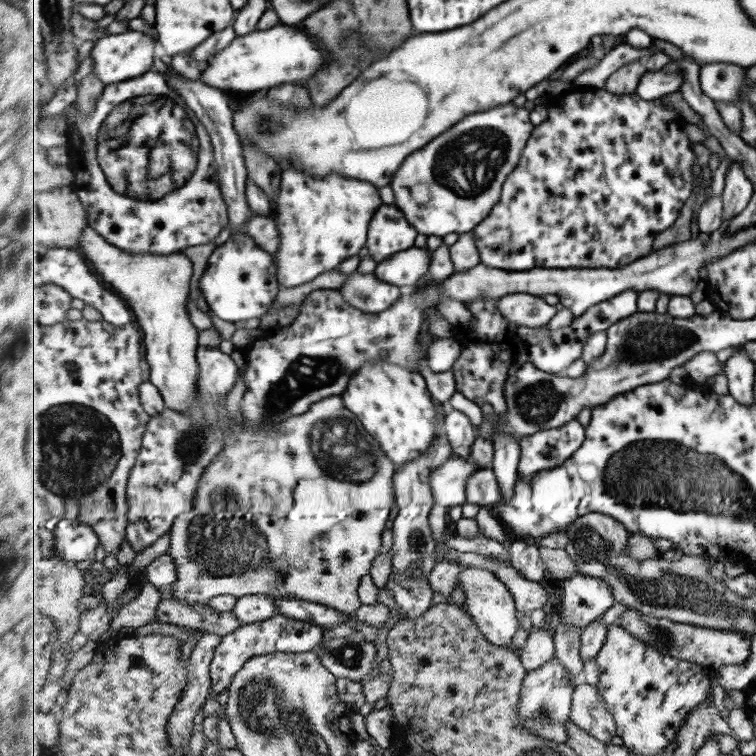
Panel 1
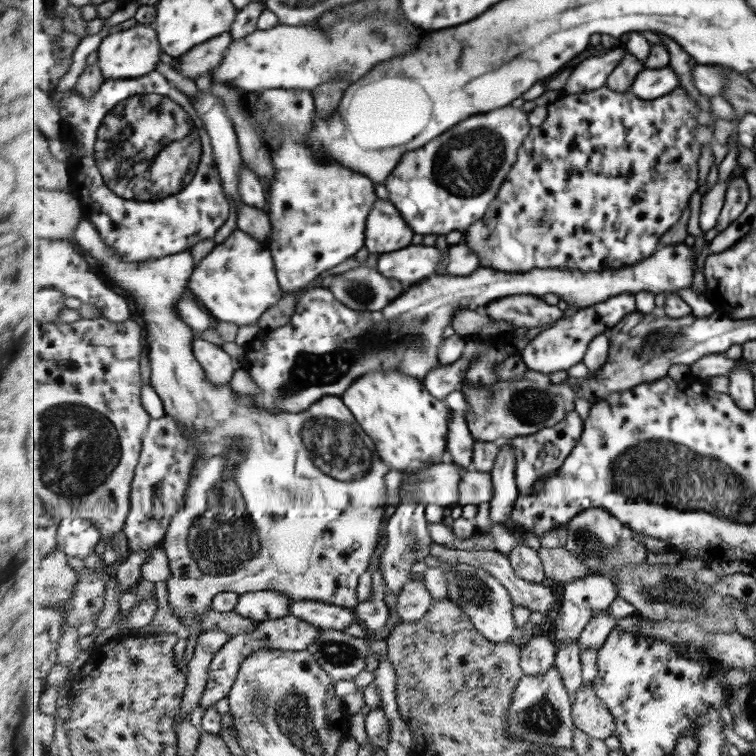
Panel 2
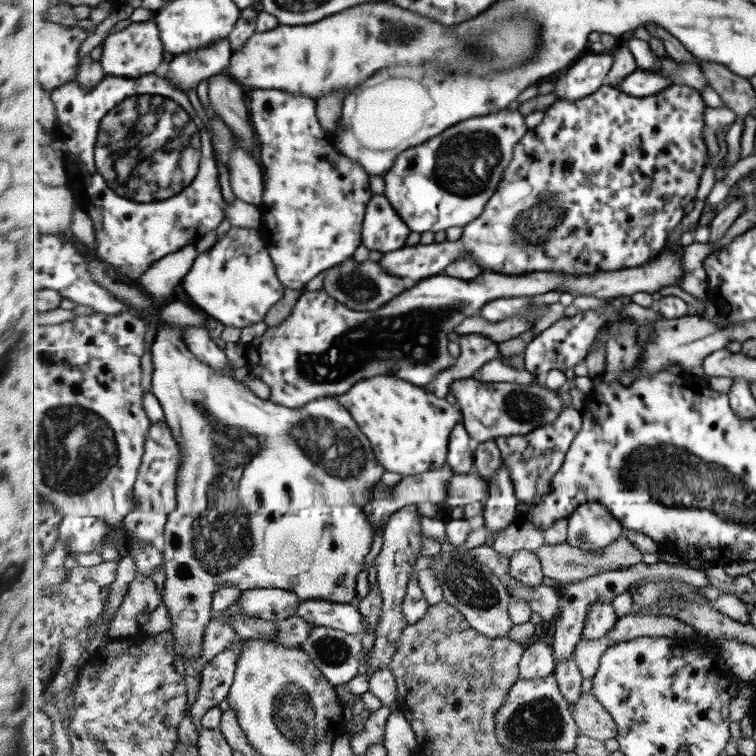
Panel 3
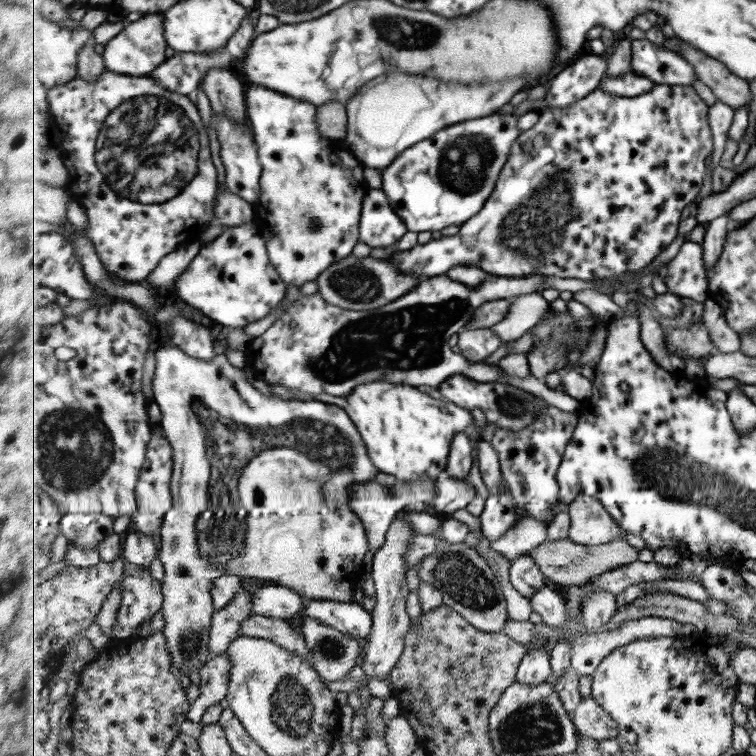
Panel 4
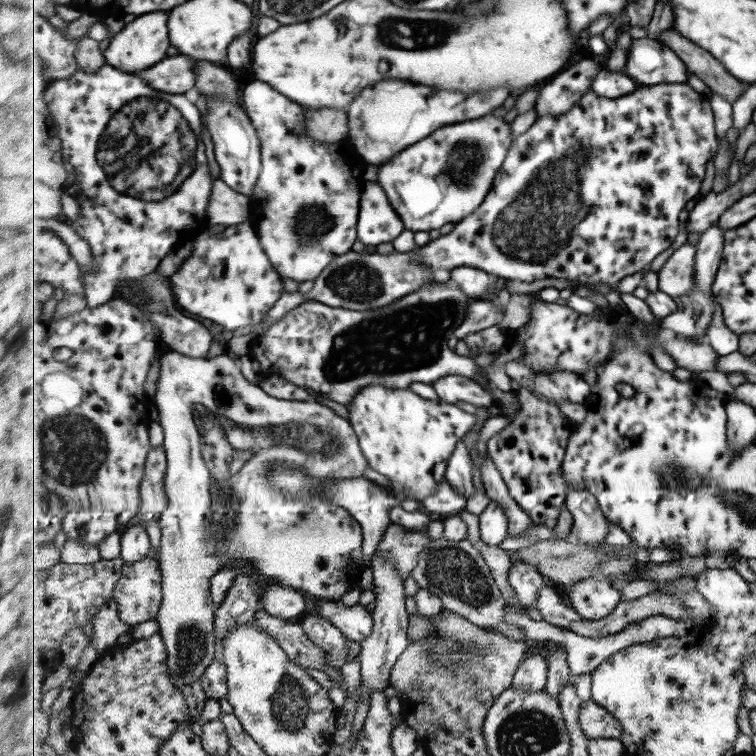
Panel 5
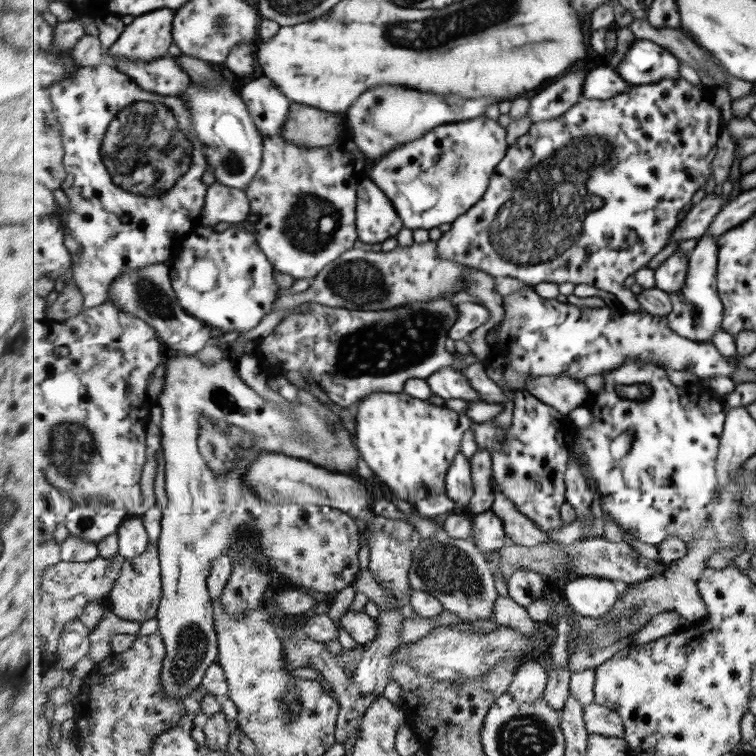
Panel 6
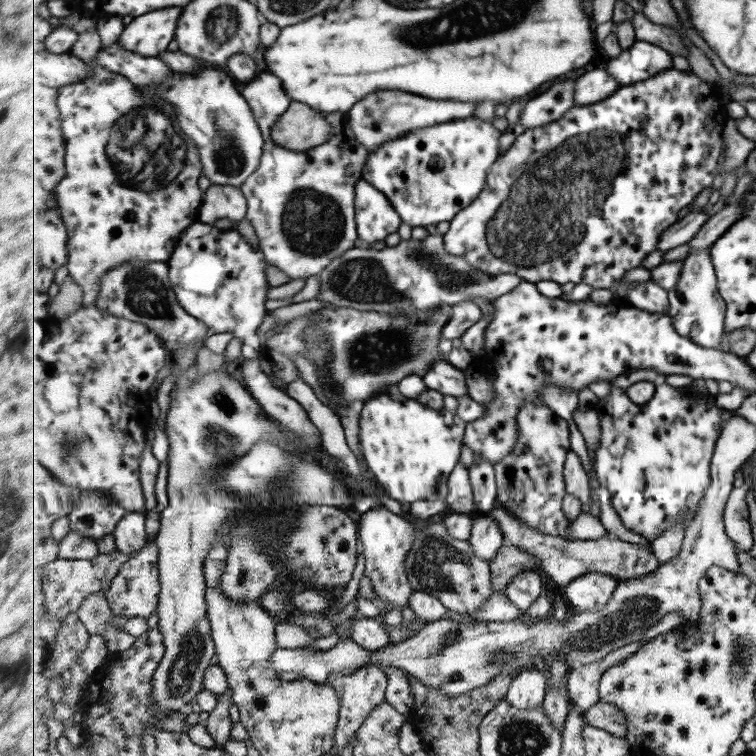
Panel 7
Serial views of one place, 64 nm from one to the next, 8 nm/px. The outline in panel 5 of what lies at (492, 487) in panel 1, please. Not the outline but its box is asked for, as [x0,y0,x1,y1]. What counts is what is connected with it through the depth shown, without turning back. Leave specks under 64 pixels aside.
[420,480,469,517]

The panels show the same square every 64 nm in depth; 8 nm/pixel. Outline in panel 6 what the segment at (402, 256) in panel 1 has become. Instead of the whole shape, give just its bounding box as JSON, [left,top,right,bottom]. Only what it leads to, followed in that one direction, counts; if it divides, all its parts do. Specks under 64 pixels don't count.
[438,78,722,312]

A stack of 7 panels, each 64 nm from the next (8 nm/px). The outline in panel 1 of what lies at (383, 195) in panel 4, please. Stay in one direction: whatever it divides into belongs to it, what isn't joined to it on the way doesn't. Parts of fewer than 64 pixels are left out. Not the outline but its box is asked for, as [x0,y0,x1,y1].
[367,204,419,262]

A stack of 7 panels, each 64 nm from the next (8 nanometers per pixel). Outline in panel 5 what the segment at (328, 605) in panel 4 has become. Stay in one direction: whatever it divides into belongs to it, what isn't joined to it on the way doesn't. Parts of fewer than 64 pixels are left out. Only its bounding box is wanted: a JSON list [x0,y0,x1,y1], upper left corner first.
[317,600,374,643]

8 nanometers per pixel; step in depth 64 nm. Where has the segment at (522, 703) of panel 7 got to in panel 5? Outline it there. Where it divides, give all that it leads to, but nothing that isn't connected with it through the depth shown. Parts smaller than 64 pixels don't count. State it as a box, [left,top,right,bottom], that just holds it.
[512,655,549,692]

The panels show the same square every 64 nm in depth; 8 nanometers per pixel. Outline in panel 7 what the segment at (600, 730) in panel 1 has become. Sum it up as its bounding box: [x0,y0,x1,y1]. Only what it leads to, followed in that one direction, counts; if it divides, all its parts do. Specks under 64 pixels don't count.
[585,702,629,738]

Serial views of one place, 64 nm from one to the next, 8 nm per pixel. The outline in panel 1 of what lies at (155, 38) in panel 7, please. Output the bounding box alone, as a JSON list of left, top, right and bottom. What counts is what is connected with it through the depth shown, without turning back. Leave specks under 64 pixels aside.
[90,29,160,86]

